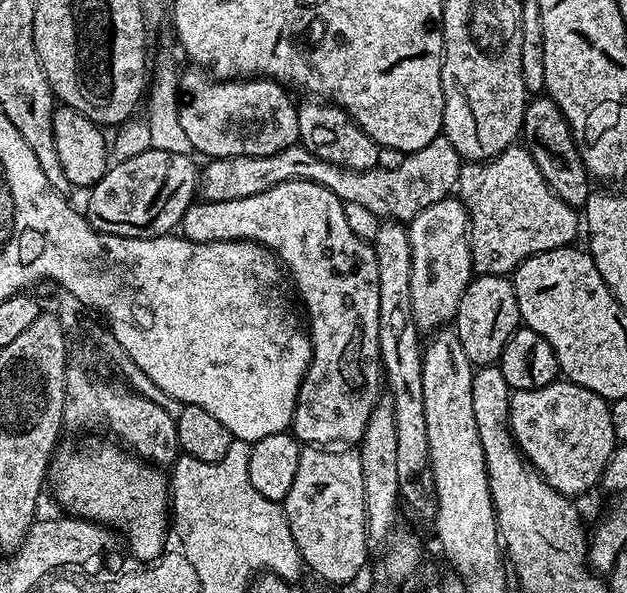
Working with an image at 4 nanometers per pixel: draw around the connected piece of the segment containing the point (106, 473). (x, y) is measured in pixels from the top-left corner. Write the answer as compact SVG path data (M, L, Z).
M112 443L92 447L88 455L84 451L57 450L50 464L52 491L57 501L69 511L69 516L88 519L124 535L132 530L131 546L138 561L159 559L166 550L164 538L170 535L165 472L129 453L123 446Z

